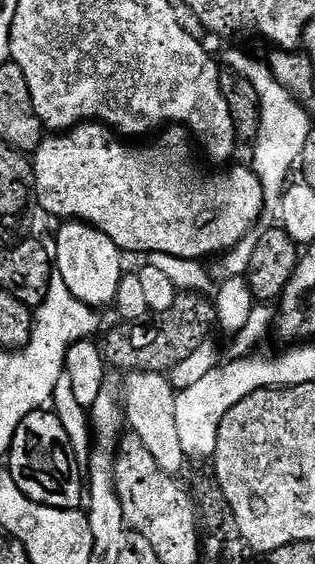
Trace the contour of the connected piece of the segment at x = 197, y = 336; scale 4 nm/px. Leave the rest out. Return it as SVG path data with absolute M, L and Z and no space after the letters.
M182 292L177 295L174 306L172 306L170 310L157 313L153 320L155 320L154 327L149 330L148 338L144 339L142 344L136 344L136 334L132 330L126 331L125 334L120 328L112 331L106 340L102 342L102 351L105 361L111 367L113 365L122 370L121 372L141 371L168 374L174 366L181 364L182 360L186 360L194 351L204 345L206 341L209 341L212 328L214 330L215 307L213 303L205 297Z

